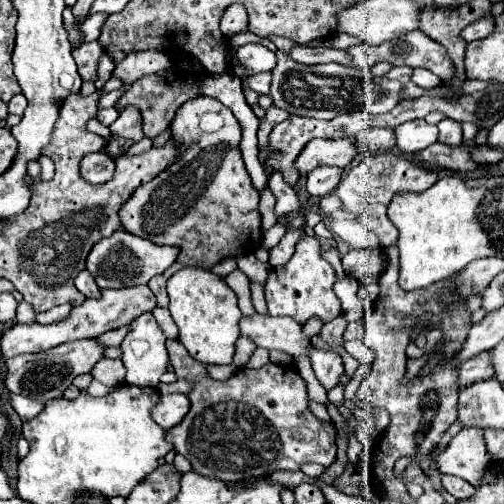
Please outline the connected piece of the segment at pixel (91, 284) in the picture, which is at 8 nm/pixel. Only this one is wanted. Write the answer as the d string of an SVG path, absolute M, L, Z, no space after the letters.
M87 270L79 272L79 276L75 278L75 286L85 298L99 298L101 296L101 288L95 284L93 276Z

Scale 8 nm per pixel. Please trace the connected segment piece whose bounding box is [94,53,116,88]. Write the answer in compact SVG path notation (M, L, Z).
M103 53L98 66L99 78L95 81L96 88L102 88L104 84L111 78L111 74L116 64L114 60L111 60L107 54Z

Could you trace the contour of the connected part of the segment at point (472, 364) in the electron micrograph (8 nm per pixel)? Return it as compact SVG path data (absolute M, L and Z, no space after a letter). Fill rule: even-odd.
M489 352L479 354L479 358L471 358L469 362L459 366L459 390L465 390L467 386L473 386L473 382L481 382L485 378L493 378L493 366L491 366L491 358Z

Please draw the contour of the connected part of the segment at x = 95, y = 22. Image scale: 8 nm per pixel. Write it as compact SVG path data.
M93 14L91 18L87 18L83 24L81 24L81 44L87 42L87 40L97 40L99 36L99 30L101 30L101 24L105 22L109 14Z

